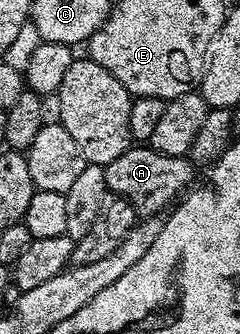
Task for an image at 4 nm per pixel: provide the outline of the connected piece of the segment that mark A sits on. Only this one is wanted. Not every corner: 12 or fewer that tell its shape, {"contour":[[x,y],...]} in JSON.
{"contour":[[132,146],[104,164],[108,193],[158,216],[192,187],[187,156]]}

